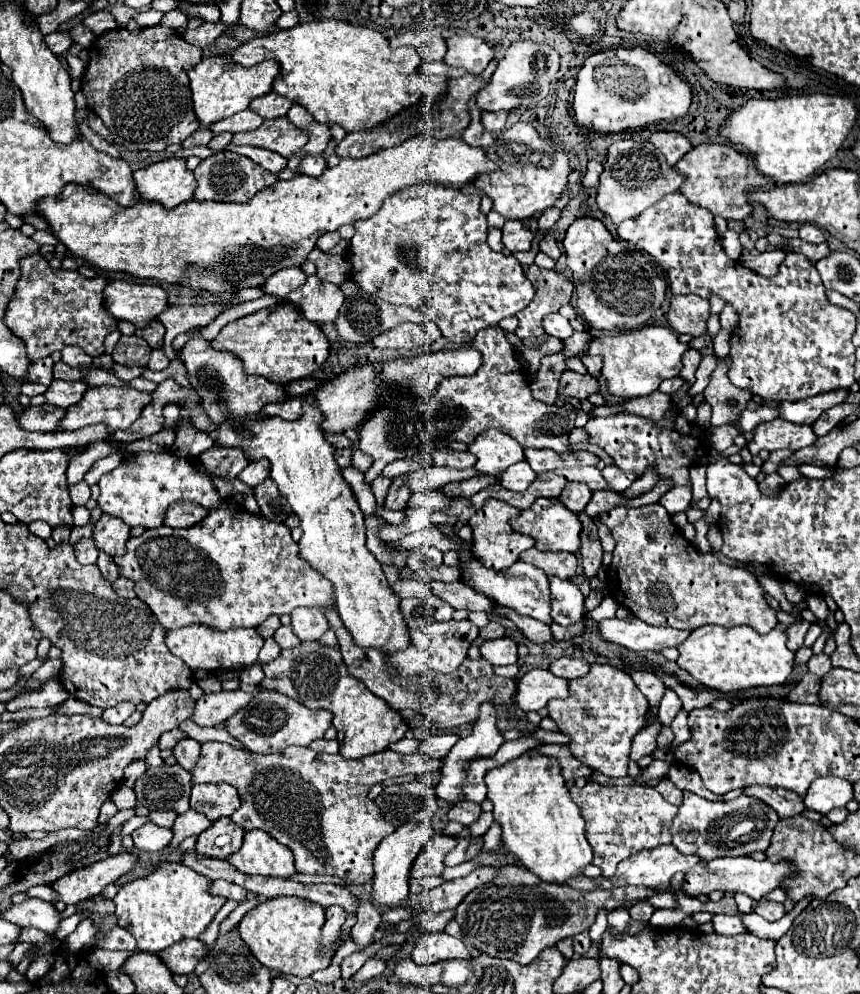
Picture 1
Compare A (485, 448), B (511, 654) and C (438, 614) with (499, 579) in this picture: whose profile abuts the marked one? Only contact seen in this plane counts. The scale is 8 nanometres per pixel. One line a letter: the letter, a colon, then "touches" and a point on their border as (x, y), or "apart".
A: apart
B: apart
C: apart

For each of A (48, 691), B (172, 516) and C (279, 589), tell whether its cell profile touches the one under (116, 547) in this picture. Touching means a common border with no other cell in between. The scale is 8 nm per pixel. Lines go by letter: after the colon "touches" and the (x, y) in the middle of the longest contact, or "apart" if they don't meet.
A: apart
B: apart
C: touches (126, 549)

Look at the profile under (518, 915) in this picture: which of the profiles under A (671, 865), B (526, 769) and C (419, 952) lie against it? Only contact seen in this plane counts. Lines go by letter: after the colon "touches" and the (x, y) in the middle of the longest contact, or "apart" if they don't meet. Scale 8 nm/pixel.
A: touches (638, 886)
B: touches (538, 876)
C: touches (464, 942)

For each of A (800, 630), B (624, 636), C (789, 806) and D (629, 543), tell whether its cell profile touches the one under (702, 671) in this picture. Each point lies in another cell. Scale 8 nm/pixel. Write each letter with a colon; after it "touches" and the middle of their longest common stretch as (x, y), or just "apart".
A: touches (786, 643)
B: touches (684, 640)
C: apart
D: touches (735, 626)

